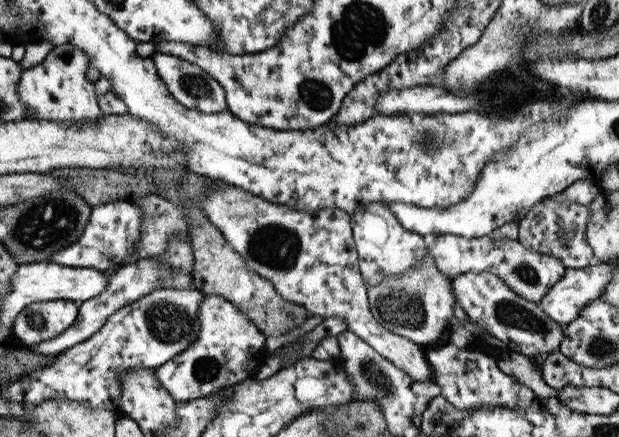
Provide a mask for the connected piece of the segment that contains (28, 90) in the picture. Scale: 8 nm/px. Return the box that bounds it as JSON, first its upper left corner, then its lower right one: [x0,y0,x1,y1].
[17,44,101,124]

